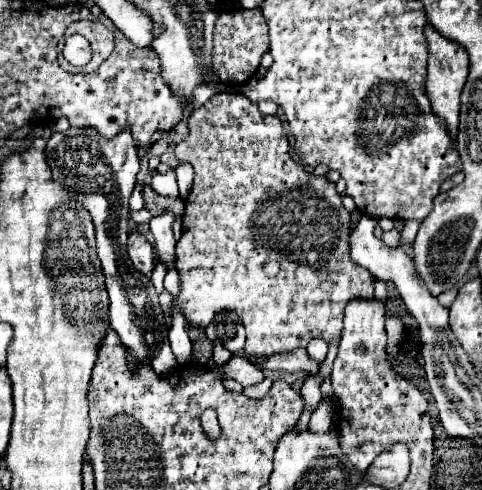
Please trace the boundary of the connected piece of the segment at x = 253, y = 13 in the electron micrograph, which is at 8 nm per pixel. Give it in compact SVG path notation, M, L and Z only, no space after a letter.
M220 10L214 28L212 68L216 68L220 82L228 86L242 86L254 78L262 56L268 52L268 26L260 10Z

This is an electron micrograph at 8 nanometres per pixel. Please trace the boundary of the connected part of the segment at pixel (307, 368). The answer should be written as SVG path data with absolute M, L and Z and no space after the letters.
M294 348L284 354L274 354L268 360L264 360L264 368L268 370L282 370L282 372L306 372L306 374L318 374L320 362L312 360L306 352L306 348Z

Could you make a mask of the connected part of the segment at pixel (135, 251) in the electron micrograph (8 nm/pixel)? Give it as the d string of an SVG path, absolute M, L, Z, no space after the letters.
M140 232L128 234L128 258L132 260L134 268L140 270L144 276L152 276L154 260L152 260L152 246Z

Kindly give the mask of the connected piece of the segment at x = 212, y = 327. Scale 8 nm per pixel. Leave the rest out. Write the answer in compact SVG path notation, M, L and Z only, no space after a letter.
M220 312L214 316L212 324L206 326L206 336L214 344L222 344L234 354L240 352L244 346L244 326L240 322L240 316L234 312Z

